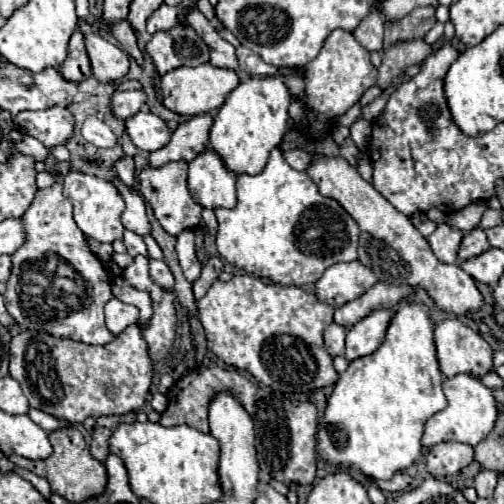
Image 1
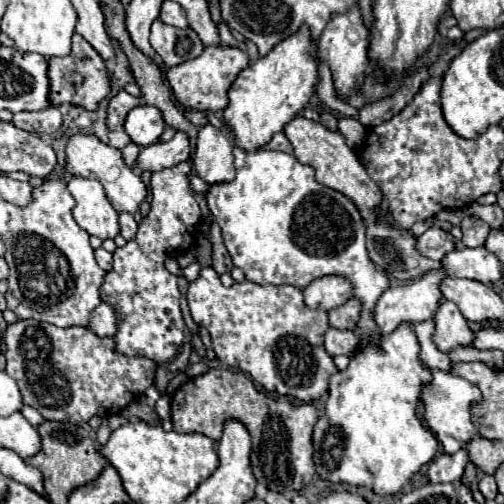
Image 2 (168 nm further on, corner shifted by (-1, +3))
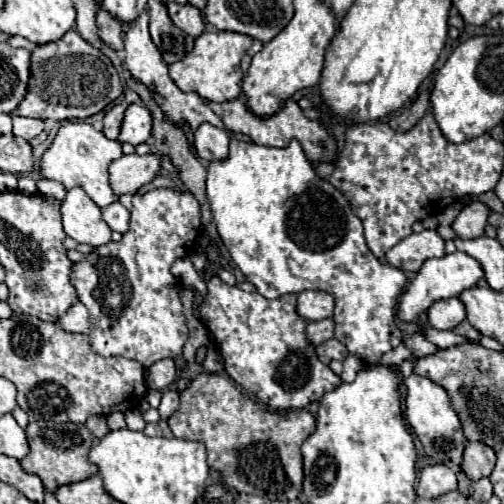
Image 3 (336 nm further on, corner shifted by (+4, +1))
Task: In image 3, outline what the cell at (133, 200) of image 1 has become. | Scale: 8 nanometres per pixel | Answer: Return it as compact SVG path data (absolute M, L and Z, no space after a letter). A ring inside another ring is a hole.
M68 121L60 127L60 131L54 137L50 149L42 157L42 175L46 179L60 181L66 189L70 189L74 185L80 185L88 193L88 197L98 207L104 209L106 205L118 201L118 195L110 189L110 181L108 181L108 167L118 157L122 157L120 141L106 139L102 131L96 131L88 123Z

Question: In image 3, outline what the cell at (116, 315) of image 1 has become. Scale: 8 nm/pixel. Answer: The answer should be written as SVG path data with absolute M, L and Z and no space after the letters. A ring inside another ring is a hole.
M76 303L66 311L66 315L58 321L58 325L64 331L88 335L90 333L90 313L86 313L86 307L82 303Z

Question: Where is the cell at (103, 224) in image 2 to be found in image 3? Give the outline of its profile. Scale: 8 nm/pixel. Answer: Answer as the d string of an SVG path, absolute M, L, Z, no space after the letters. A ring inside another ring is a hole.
M82 187L68 189L62 201L62 225L68 237L92 247L110 243L112 229L102 219L102 209L84 193Z

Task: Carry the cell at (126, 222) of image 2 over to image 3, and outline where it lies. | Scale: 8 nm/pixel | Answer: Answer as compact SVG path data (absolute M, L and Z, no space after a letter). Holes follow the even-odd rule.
M118 201L108 205L108 207L104 207L102 209L102 217L110 225L112 231L126 233L126 229L130 229L130 211Z

